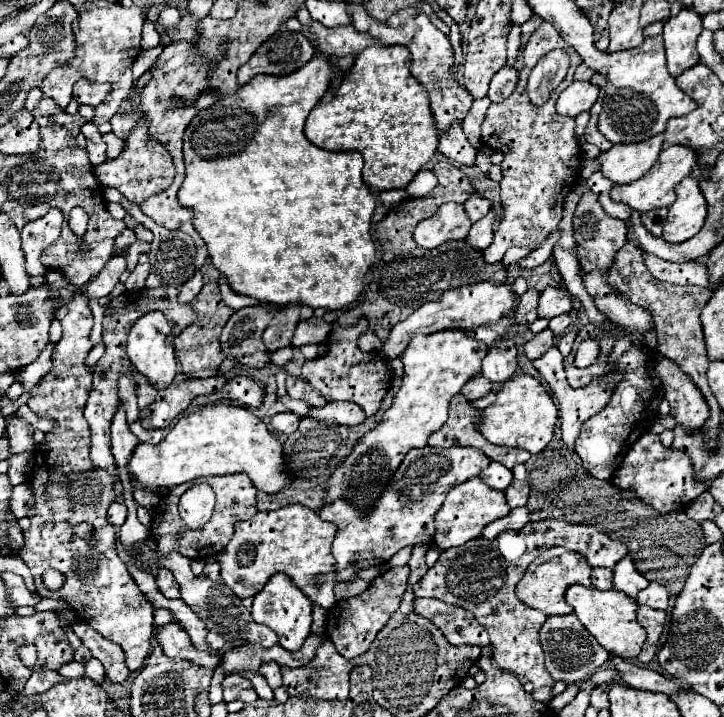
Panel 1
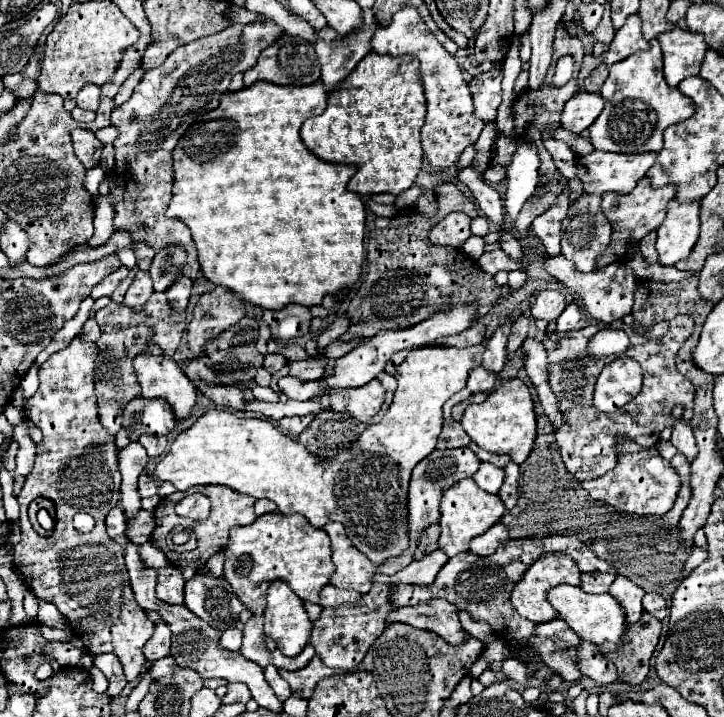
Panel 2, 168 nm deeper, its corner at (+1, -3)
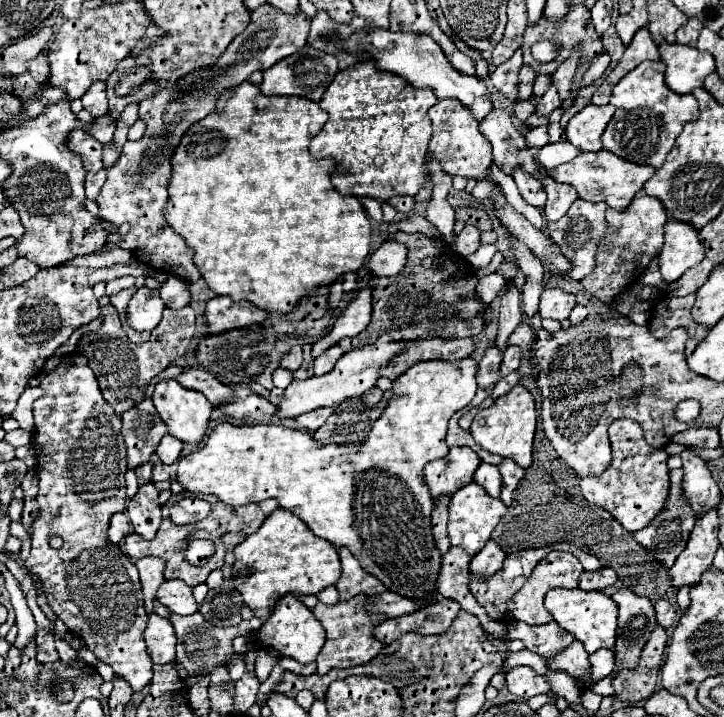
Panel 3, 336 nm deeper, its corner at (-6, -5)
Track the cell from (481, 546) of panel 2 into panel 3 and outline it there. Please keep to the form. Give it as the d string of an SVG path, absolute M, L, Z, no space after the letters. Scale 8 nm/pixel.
M489 539L487 545L473 557L469 569L473 569L471 573L477 577L487 577L503 567L503 559L505 559L503 549L497 545L497 541Z

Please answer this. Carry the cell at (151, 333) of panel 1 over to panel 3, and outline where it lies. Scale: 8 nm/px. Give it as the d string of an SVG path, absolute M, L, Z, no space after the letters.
M163 379L155 385L153 403L167 423L169 435L187 443L203 439L213 405L199 391L183 387L177 379Z

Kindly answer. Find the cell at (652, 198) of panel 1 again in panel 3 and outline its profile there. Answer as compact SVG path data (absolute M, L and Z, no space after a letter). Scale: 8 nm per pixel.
M645 189L637 191L633 197L631 205L623 211L619 209L607 209L607 233L601 239L601 247L595 257L595 271L581 279L583 287L593 293L597 299L603 303L609 303L613 295L619 295L629 287L629 283L639 281L643 269L649 265L649 261L661 251L663 245L663 227L667 223L667 213L665 207L661 205L659 199L651 197L645 193Z

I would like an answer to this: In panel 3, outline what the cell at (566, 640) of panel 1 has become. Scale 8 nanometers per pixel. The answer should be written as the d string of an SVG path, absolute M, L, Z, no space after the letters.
M555 621L545 625L527 625L527 623L511 623L507 629L509 639L521 639L525 643L525 649L549 659L559 655L565 647L569 647L575 637L561 629Z

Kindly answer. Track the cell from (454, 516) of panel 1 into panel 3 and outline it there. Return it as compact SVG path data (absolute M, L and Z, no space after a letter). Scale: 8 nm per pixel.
M469 483L465 487L461 487L449 503L449 539L451 545L465 549L471 557L477 555L477 551L483 549L483 545L489 541L491 531L495 529L495 525L499 523L499 519L505 515L507 507L501 499L489 497L489 493L477 485L477 483Z

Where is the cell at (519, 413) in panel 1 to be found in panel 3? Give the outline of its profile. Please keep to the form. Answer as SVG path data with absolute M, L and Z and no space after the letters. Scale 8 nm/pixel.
M517 385L503 397L495 399L495 403L487 409L479 409L471 423L471 435L473 439L489 453L513 459L517 465L523 469L531 465L531 447L533 447L533 437L535 437L535 399L533 395L523 387Z

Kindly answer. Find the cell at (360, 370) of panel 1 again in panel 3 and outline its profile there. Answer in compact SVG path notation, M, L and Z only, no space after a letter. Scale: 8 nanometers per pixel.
M371 387L361 399L363 399L363 403L365 403L367 407L373 409L373 407L377 407L377 403L381 401L381 397L383 397L383 391L381 391L379 387Z

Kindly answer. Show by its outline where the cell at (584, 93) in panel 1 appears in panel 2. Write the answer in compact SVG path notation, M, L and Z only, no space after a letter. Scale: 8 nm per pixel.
M580 91L566 103L560 123L564 129L580 135L600 117L602 109L604 109L604 99L598 93L592 95L592 93Z

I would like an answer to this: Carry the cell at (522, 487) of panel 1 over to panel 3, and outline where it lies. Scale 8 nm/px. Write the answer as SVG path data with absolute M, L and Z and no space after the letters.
M505 459L501 465L499 465L499 471L501 471L501 477L503 477L503 489L501 489L501 501L505 505L509 505L513 501L513 491L519 483L519 479L525 475L525 469L519 467L517 463L513 463L511 459Z

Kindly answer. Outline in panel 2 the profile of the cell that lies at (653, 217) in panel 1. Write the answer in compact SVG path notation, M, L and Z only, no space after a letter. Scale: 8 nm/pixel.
M652 231L650 235L646 235L646 237L640 241L640 253L642 253L642 257L644 257L646 263L656 263L656 261L658 261L654 243L656 243L656 231Z

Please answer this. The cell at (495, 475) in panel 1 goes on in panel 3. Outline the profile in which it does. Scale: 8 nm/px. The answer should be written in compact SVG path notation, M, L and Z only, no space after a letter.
M481 463L477 473L473 475L473 481L479 483L491 497L499 497L501 493L501 473L499 473L499 467L497 465L489 465L489 463Z

